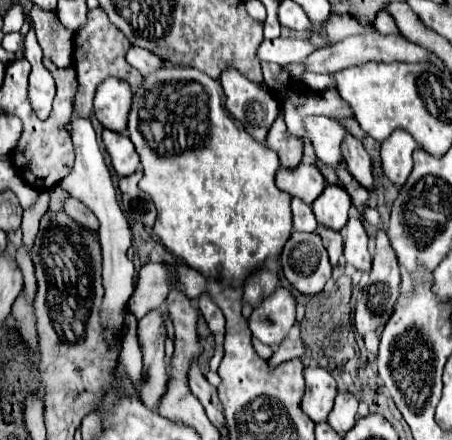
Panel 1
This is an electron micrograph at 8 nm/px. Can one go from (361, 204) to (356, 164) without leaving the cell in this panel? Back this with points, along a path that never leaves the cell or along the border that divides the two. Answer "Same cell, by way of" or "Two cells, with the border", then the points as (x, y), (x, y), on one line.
Two cells, with the border (344, 163), (346, 163), (348, 173), (370, 193)

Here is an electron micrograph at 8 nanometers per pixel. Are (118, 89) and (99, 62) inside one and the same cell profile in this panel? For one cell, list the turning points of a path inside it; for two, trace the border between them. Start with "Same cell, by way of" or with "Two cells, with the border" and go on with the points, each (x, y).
Two cells, with the border (94, 114), (94, 99), (97, 88), (107, 78), (120, 78), (121, 80), (125, 80), (125, 82), (128, 82), (132, 87)

